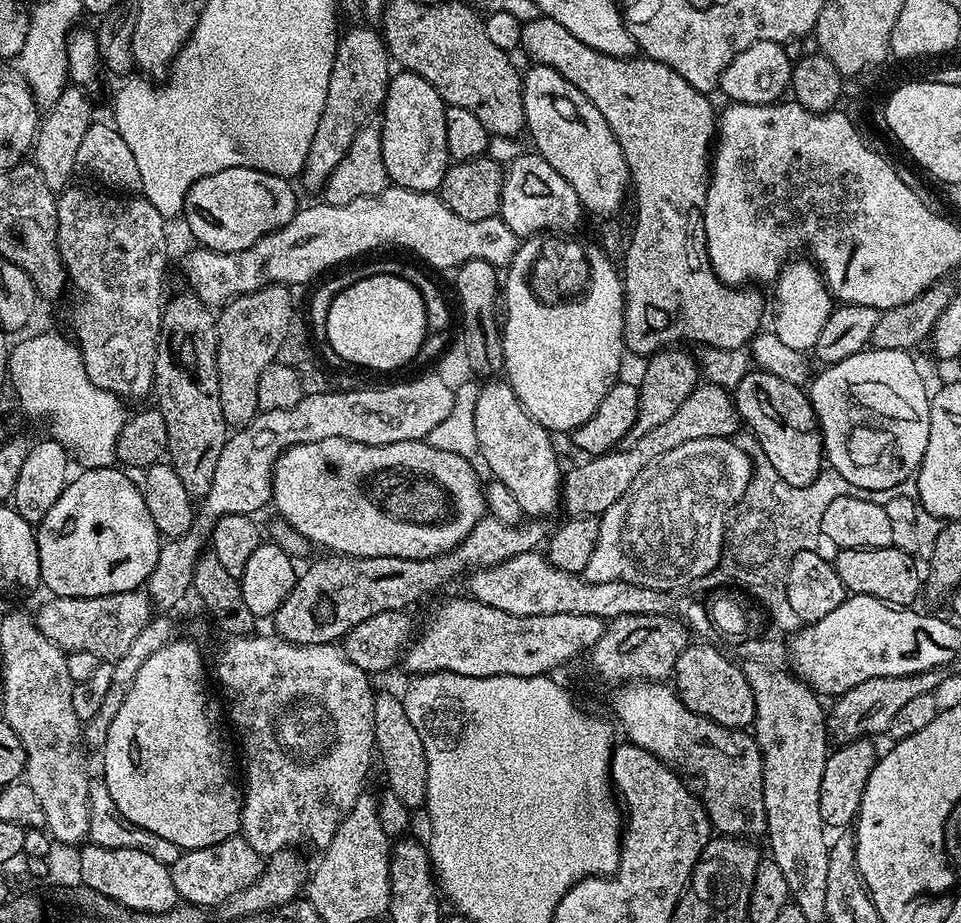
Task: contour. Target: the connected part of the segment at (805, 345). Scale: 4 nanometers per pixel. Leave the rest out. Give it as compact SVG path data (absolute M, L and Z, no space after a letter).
M793 258L784 265L780 275L774 281L776 288L776 317L773 318L771 327L783 345L790 346L793 350L811 353L818 342L818 334L822 334L822 326L826 326L826 318L834 307L834 297L824 284L824 277L820 269L808 258Z

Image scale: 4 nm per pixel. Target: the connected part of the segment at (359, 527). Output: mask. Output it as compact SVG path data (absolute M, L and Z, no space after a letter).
M342 438L287 448L272 471L272 504L305 540L341 556L393 556L421 560L458 546L486 515L484 488L467 456L434 450L427 439L393 444L359 444Z

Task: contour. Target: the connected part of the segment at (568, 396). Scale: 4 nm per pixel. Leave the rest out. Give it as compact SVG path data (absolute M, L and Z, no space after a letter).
M525 239L523 243L517 247L512 263L507 265L505 275L502 280L502 304L508 307L508 317L502 320L502 335L504 338L504 372L509 386L514 390L514 394L518 394L518 398L522 402L524 409L529 412L543 428L547 428L553 434L571 433L572 429L582 426L590 418L590 414L594 414L594 410L598 410L598 406L602 402L602 398L606 398L606 394L612 385L617 383L620 372L620 363L626 357L626 349L624 347L624 281L621 273L618 271L617 265L611 259L600 260L600 264L596 264L596 284L592 284L592 296L588 296L588 300L584 300L584 304L576 304L576 308L552 308L552 312L548 312L548 308L540 308L540 304L532 304L532 296L528 296L528 288L524 288L524 272L528 272L528 264L532 264L532 256L536 256L536 244L532 244Z

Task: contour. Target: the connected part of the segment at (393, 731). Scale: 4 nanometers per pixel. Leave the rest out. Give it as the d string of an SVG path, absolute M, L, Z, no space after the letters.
M392 692L375 693L374 702L374 745L378 753L378 764L384 767L386 787L394 790L398 798L410 810L424 808L426 798L426 746L422 746L422 738L418 738L418 730L414 730L414 722L406 718L403 699Z

